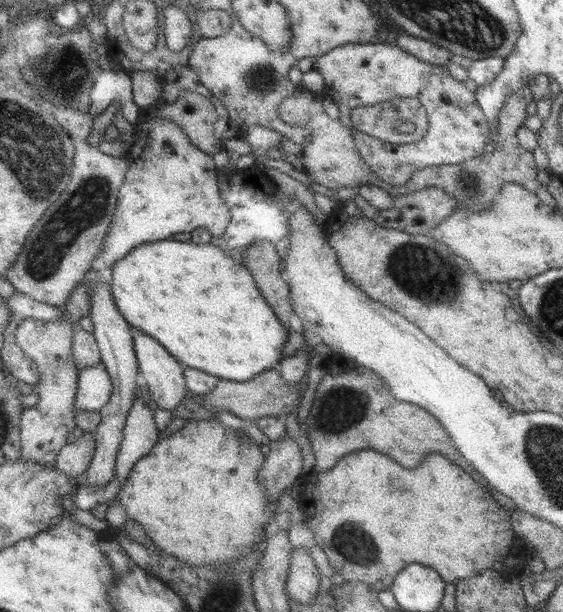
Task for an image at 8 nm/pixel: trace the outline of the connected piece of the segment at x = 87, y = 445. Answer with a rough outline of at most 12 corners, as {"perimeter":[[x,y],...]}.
{"perimeter":[[93,432],[58,452],[54,468],[74,481],[92,458]]}

